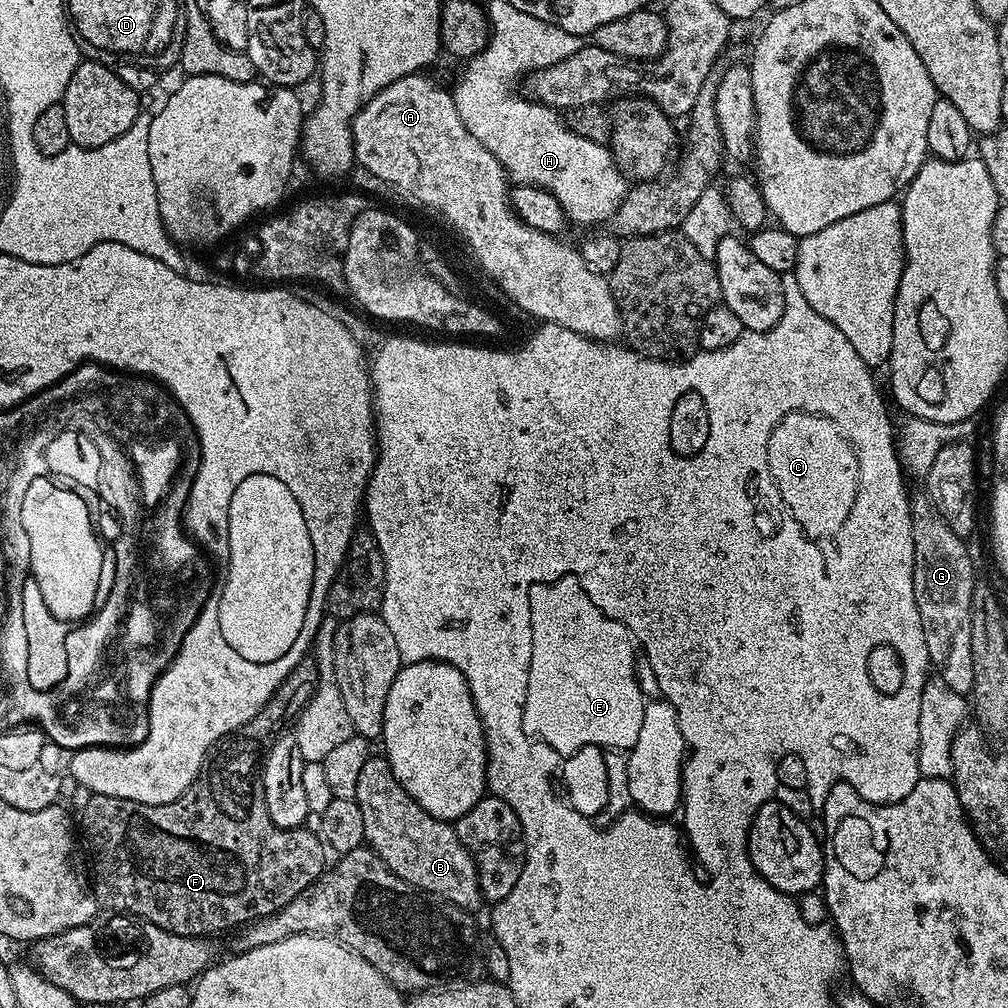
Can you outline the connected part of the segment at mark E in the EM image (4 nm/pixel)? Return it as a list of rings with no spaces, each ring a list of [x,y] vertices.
[[[577,578],[562,580],[556,586],[536,586],[532,588],[532,642],[530,650],[536,644],[540,656],[532,660],[544,660],[544,664],[526,664],[525,681],[522,685],[525,703],[536,700],[536,692],[554,704],[561,700],[563,704],[572,700],[572,748],[578,750],[591,744],[603,750],[629,750],[638,741],[641,729],[646,697],[636,680],[638,648],[634,643],[631,630],[622,622],[610,618],[596,605],[583,590],[578,590]]]

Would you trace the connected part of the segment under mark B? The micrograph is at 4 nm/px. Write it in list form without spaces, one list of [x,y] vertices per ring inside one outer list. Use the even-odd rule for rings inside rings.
[[[369,755],[368,761],[363,764],[362,770],[358,774],[355,801],[362,810],[364,839],[367,847],[378,853],[382,862],[395,876],[444,904],[453,904],[455,907],[470,912],[483,906],[484,899],[474,866],[474,858],[470,858],[466,846],[462,846],[455,827],[449,821],[439,820],[426,814],[426,810],[422,810],[422,806],[418,806],[418,802],[414,802],[414,798],[410,798],[410,794],[406,794],[406,790],[398,782],[398,778],[394,778],[392,768],[383,755]]]

